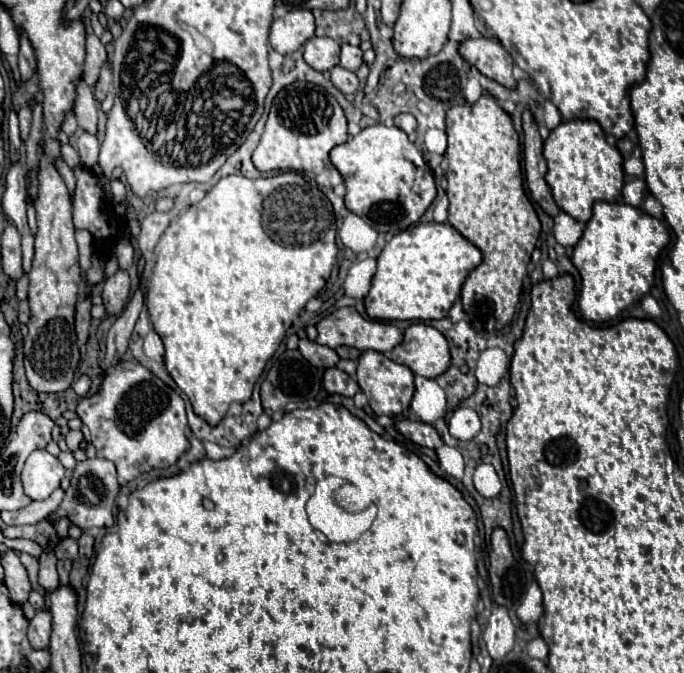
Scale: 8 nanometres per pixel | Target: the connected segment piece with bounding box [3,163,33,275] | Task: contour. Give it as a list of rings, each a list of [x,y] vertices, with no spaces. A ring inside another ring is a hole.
[[[11,163],[9,173],[7,173],[7,191],[3,195],[3,209],[21,233],[21,239],[23,239],[23,271],[27,275],[31,269],[31,261],[33,261],[33,235],[29,233],[29,227],[27,227],[25,199],[27,199],[27,191],[25,191],[23,165]]]

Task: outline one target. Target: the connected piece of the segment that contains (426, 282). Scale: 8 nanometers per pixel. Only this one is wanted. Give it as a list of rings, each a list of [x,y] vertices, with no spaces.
[[[419,223],[413,229],[397,233],[381,251],[377,259],[377,273],[373,275],[371,289],[365,297],[365,311],[371,319],[381,321],[431,321],[449,315],[451,305],[461,293],[461,285],[471,269],[481,263],[481,251],[467,241],[457,229],[447,223]]]

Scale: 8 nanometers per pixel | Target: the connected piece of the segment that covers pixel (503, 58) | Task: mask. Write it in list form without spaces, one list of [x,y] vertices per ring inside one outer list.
[[[467,39],[461,43],[461,55],[475,65],[483,75],[501,83],[507,89],[515,89],[517,79],[513,77],[513,57],[503,49],[501,43],[491,39]]]

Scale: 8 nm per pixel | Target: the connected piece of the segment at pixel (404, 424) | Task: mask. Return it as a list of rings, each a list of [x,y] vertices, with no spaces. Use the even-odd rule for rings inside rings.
[[[395,419],[393,427],[407,439],[411,439],[413,443],[421,445],[421,447],[429,447],[429,449],[437,449],[439,445],[443,445],[443,441],[439,439],[437,431],[433,429],[433,425],[421,423],[421,421],[411,421],[411,419]]]

